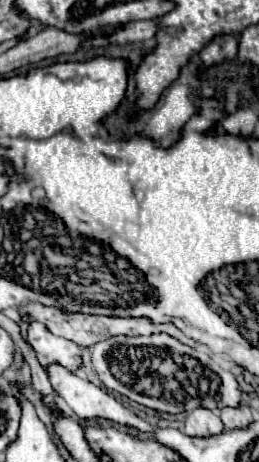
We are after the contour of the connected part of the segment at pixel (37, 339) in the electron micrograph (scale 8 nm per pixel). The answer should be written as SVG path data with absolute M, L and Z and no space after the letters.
M30 322L28 344L34 348L36 358L44 368L50 364L60 364L76 374L82 366L82 350L74 342L50 334L40 322Z

